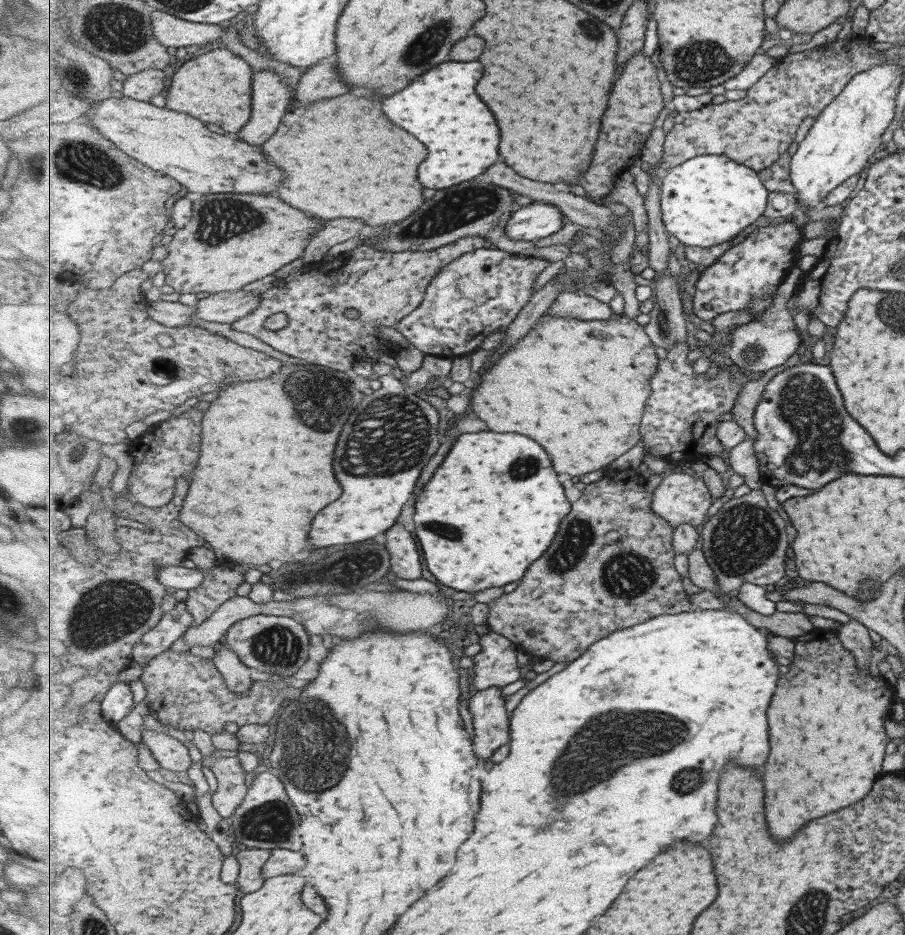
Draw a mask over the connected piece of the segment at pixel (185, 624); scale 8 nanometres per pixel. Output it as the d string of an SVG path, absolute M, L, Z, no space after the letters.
M185 602L178 603L176 608L166 614L161 623L142 637L142 642L136 645L134 651L135 669L146 667L154 659L173 648L192 627L196 619L188 610Z

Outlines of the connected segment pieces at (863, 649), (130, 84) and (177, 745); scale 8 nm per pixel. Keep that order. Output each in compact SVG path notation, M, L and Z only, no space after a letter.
M850 617L846 624L842 624L836 635L846 650L853 652L859 669L868 669L872 658L872 639L868 629L855 618Z
M148 70L124 81L123 94L136 100L148 101L162 94L168 86L168 74L164 70Z
M146 729L143 733L146 744L154 752L154 756L164 769L169 771L186 772L193 765L190 748L180 742L178 738L170 736L167 730L164 733Z

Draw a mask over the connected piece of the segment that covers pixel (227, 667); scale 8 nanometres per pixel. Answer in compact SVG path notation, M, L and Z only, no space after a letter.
M227 644L217 650L215 663L227 680L229 690L235 694L247 694L255 685L252 678L253 668L248 666L243 658Z

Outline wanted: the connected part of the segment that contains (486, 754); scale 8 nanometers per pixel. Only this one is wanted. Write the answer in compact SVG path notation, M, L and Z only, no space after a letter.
M495 686L478 691L469 700L476 727L476 753L480 760L492 758L500 748L511 744L510 712L506 708L504 688Z

